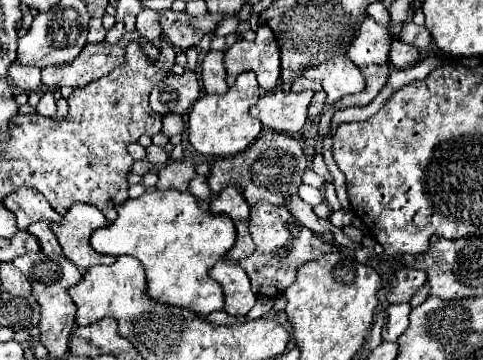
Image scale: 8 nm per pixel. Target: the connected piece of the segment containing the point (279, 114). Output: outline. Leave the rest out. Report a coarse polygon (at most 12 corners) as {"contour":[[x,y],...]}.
{"contour":[[270,91],[256,103],[266,129],[296,133],[314,91]]}

